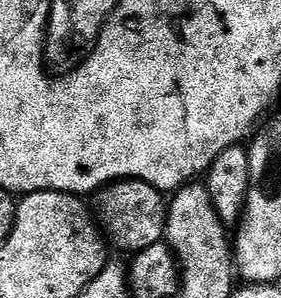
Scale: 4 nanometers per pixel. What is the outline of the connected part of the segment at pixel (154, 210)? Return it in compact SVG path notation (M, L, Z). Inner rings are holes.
M123 179L104 186L92 197L92 215L108 245L134 256L162 241L166 235L166 203L164 195L139 179Z

